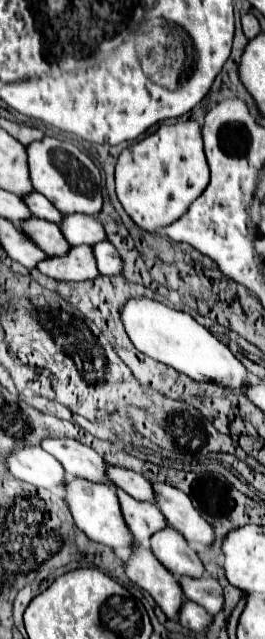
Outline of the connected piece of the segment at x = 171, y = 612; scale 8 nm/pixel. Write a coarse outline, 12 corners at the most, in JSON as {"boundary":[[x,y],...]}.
{"boundary":[[135,545],[125,573],[167,619],[185,603],[179,579]]}

